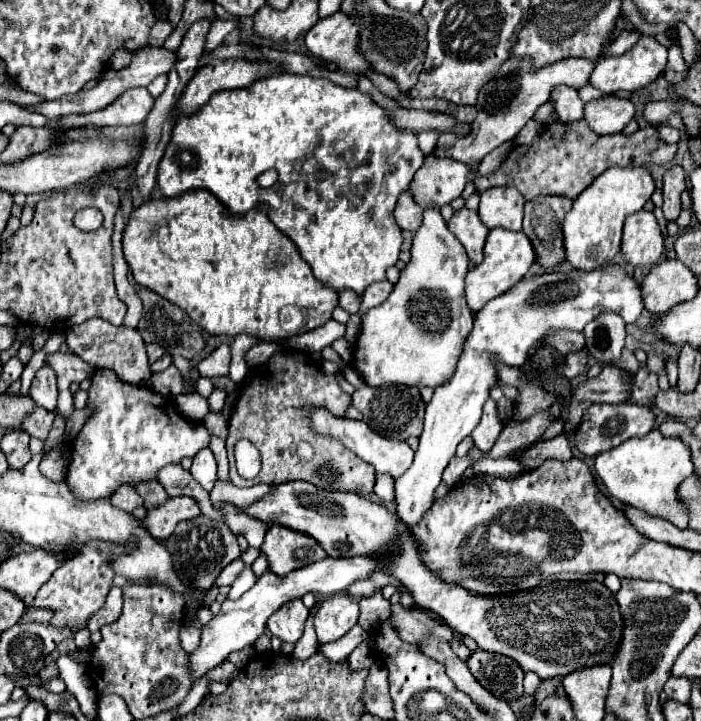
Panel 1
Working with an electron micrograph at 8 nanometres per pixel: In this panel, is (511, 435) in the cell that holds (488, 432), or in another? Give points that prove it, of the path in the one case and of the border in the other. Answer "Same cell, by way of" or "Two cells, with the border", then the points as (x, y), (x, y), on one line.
Two cells, with the border (474, 447), (478, 448), (478, 450), (481, 450), (484, 453), (488, 453), (494, 447), (494, 444), (500, 437), (503, 427)

